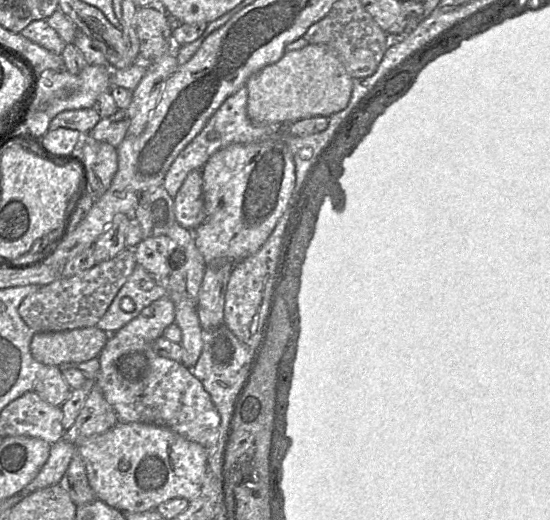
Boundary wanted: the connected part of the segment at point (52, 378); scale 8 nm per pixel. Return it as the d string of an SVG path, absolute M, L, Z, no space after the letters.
M47 366L38 377L33 391L52 406L61 406L69 397L71 388L65 382L58 366Z

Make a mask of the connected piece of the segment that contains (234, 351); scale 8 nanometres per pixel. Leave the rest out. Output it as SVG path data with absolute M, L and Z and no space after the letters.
M225 324L202 330L202 341L201 354L191 371L210 395L211 401L220 416L220 430L216 450L221 453L225 436L228 435L235 401L248 378L256 350L241 342Z

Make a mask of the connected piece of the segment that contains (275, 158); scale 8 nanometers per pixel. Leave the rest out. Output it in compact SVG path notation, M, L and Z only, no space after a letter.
M282 139L230 144L217 150L202 168L205 218L194 231L197 248L207 263L225 258L239 262L256 253L285 211L295 184L293 157Z

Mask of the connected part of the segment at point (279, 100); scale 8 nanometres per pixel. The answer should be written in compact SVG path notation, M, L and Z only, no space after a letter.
M308 44L298 49L285 51L273 64L267 65L246 81L248 89L247 115L253 123L289 125L290 123L315 116L329 117L344 109L352 92L353 78L335 52L326 45Z

